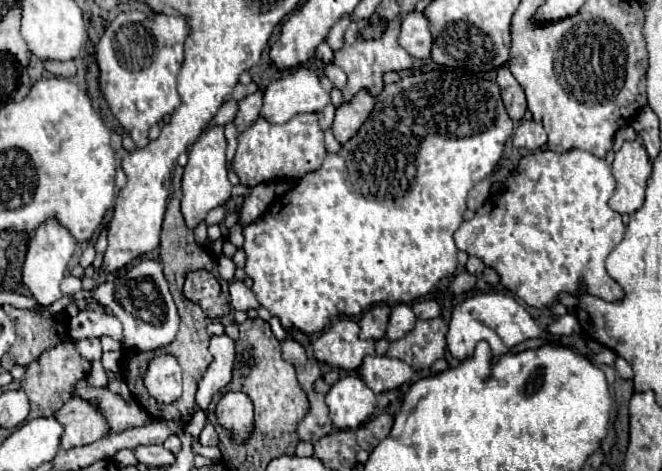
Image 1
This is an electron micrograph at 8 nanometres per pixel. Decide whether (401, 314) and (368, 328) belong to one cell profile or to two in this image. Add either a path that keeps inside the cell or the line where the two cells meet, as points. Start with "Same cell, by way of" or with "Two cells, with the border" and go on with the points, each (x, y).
Two cells, with the border (385, 338), (390, 318), (391, 304)

